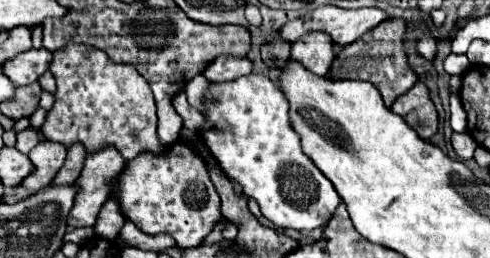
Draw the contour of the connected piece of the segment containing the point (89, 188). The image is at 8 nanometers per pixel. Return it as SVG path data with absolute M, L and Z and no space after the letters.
M109 145L93 151L85 159L85 167L77 179L79 193L75 197L75 207L69 213L71 227L95 225L101 205L109 199L113 191L113 181L125 167L125 159L119 155L117 147Z

